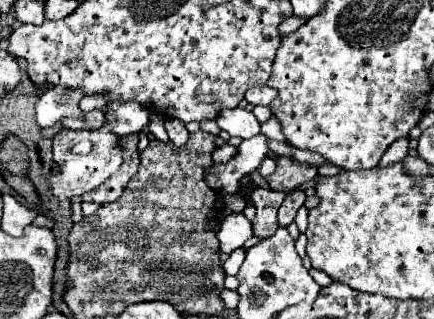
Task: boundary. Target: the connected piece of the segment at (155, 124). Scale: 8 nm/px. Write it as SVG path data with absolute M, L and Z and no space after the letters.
M150 114L150 124L148 124L148 128L150 128L150 134L154 134L154 138L158 138L158 140L162 140L162 142L168 142L168 134L166 134L166 130L164 130L164 120L158 116L158 114Z

